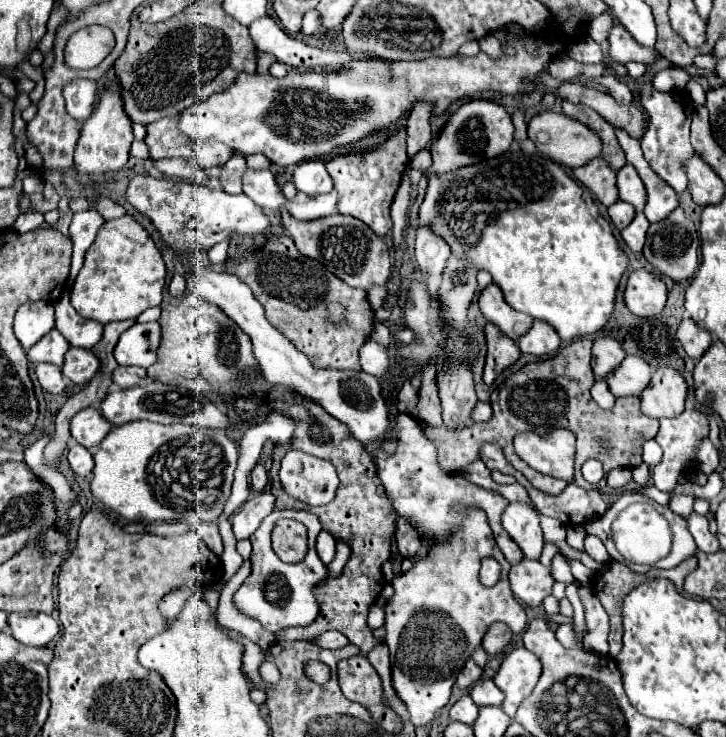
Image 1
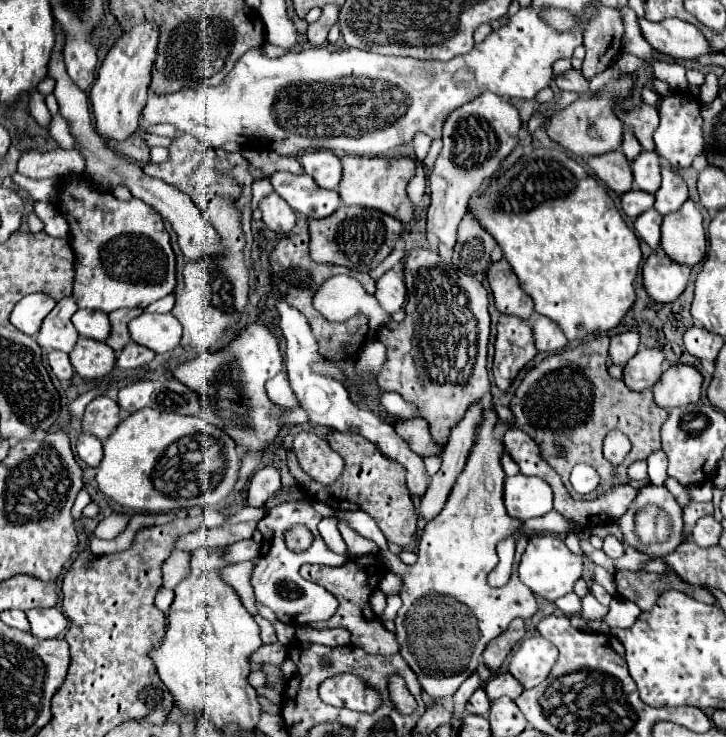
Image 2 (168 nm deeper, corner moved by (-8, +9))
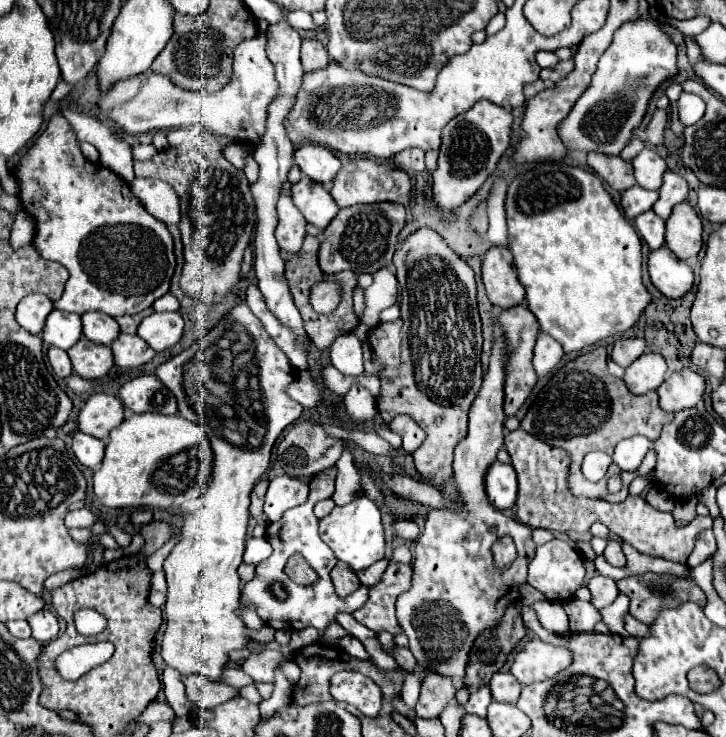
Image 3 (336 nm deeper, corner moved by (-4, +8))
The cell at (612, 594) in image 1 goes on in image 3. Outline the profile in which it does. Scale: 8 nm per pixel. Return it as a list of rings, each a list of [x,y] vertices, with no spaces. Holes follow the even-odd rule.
[[[646,572],[640,576],[628,576],[618,580],[618,588],[630,598],[630,614],[644,624],[652,624],[652,618],[656,618],[658,612],[662,612],[664,608],[676,608],[682,602],[696,602],[700,608],[706,606],[706,594],[700,590],[700,586],[694,580],[684,580],[678,576]]]

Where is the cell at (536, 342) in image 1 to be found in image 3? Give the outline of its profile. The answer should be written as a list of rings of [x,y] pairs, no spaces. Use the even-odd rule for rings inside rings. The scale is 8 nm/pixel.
[[[540,334],[538,336],[538,342],[534,346],[534,358],[532,358],[532,364],[534,364],[534,370],[538,376],[544,376],[548,374],[564,356],[564,350],[562,346],[550,338],[548,334]]]

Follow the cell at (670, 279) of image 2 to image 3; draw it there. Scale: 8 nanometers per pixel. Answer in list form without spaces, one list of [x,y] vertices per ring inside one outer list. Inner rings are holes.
[[[666,246],[650,252],[648,274],[652,284],[666,298],[682,298],[686,292],[692,290],[694,284],[692,268],[684,260],[676,258]]]

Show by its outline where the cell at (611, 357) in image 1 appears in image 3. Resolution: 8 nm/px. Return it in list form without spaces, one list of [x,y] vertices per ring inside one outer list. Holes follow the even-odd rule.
[[[622,338],[614,342],[612,348],[612,360],[620,366],[630,366],[634,360],[638,360],[644,354],[646,342],[644,338]]]

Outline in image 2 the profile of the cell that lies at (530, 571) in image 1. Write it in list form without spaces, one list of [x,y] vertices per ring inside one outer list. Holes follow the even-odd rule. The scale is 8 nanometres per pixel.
[[[534,535],[534,537],[530,537],[528,547],[522,555],[518,575],[520,575],[520,581],[526,587],[530,587],[536,595],[544,597],[546,601],[556,601],[558,597],[570,593],[574,583],[582,577],[582,559],[578,555],[570,553],[560,537]]]

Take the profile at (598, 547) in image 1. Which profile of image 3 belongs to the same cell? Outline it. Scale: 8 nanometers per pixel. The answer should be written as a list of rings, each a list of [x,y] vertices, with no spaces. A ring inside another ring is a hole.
[[[610,542],[610,544],[608,544],[604,556],[606,556],[606,560],[608,560],[612,566],[618,566],[618,568],[624,568],[624,566],[626,566],[626,556],[624,556],[620,544],[616,544],[616,542]]]

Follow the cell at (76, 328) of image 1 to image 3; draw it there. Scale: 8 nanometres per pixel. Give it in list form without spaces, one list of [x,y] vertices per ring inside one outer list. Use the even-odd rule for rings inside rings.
[[[86,312],[82,314],[82,326],[84,326],[84,336],[96,344],[110,346],[116,336],[120,334],[120,328],[116,320],[104,312]]]

